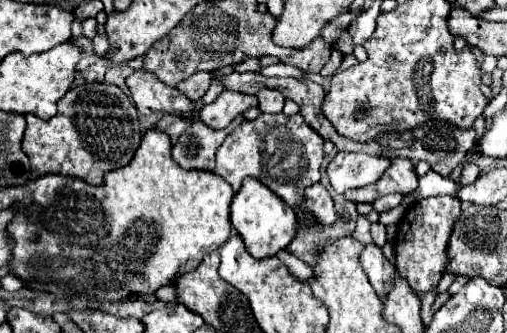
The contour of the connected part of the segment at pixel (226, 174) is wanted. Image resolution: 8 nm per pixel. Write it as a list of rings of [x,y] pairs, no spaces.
[[[284,113],[262,115],[256,121],[244,121],[216,153],[214,173],[222,175],[234,191],[240,189],[244,177],[256,177],[292,209],[304,207],[304,189],[320,181],[320,165],[324,159],[324,139],[312,131],[300,113],[286,117]]]

